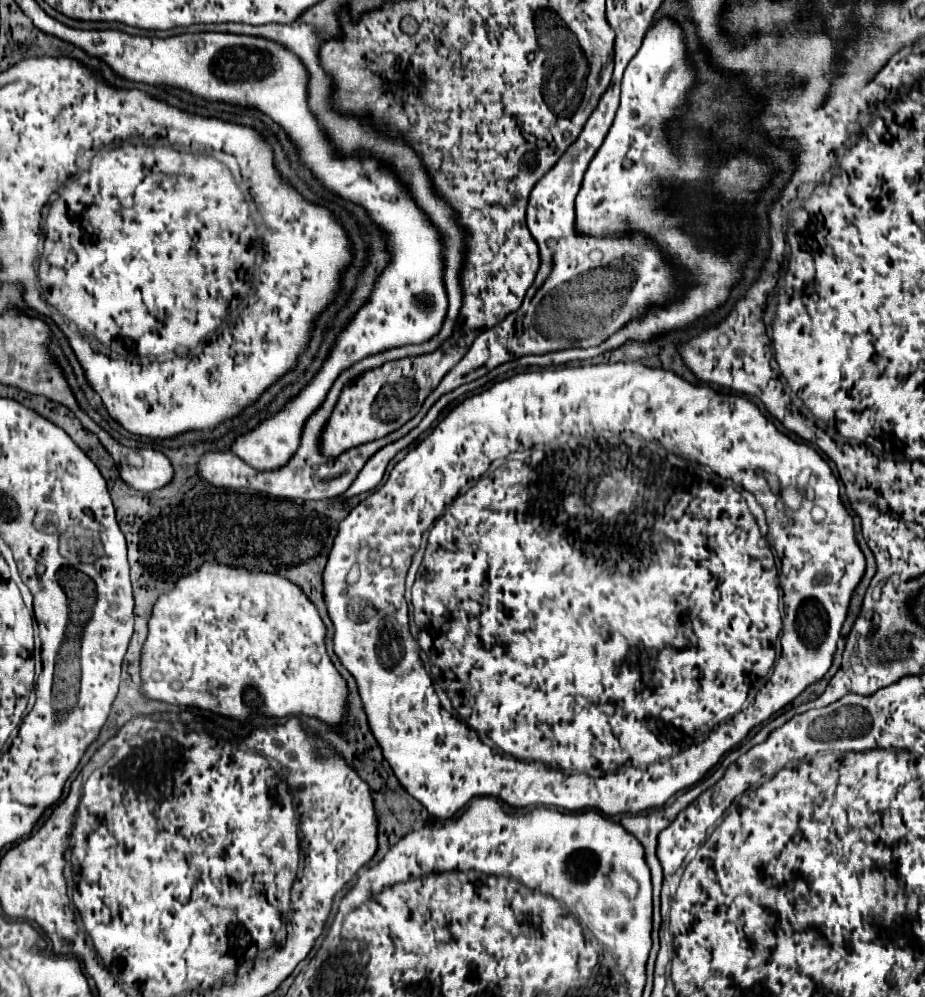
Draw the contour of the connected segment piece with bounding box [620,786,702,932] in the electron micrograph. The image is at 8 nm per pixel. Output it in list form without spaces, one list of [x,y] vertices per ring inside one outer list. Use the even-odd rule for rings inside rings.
[[[700,786],[690,788],[688,792],[684,792],[682,796],[678,796],[670,806],[662,808],[662,812],[658,814],[658,810],[648,810],[642,814],[630,814],[624,816],[620,820],[620,824],[632,834],[636,836],[636,840],[644,846],[644,860],[650,868],[652,874],[652,892],[654,892],[654,932],[660,928],[660,886],[662,886],[662,868],[660,862],[656,860],[656,838],[660,834],[662,828],[666,828],[672,818],[676,818],[676,814],[686,808],[700,792]]]

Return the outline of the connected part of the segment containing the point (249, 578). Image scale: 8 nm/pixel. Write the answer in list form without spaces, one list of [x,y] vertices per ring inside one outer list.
[[[202,564],[200,570],[178,580],[172,592],[158,598],[148,626],[150,634],[142,648],[142,692],[146,698],[198,706],[246,720],[254,710],[244,706],[242,690],[246,684],[252,684],[258,686],[264,698],[260,714],[274,718],[298,714],[318,716],[340,730],[346,714],[346,680],[330,662],[324,646],[326,626],[318,610],[290,580],[264,572],[252,574],[246,568]]]

